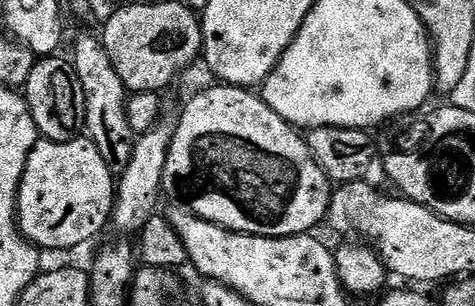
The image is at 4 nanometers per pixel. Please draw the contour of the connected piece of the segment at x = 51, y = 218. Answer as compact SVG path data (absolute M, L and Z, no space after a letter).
M87 137L67 139L59 143L53 139L41 138L28 154L20 187L16 191L16 222L20 234L37 249L68 251L80 247L92 239L103 227L109 226L114 202L114 171L102 161L102 153Z

